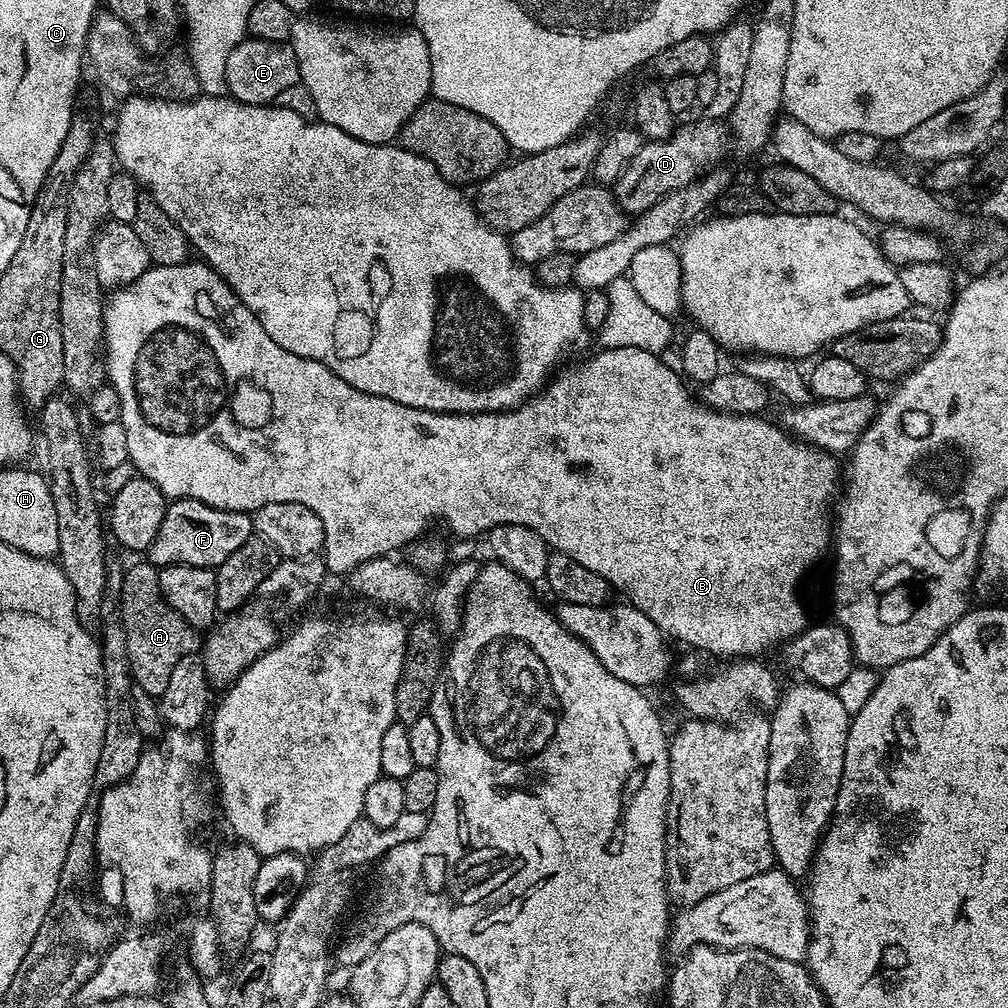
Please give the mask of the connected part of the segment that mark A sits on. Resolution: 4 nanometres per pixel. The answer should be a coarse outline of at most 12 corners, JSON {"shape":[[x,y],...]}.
{"shape":[[156,565],[120,591],[135,687],[159,698],[201,633],[166,602]]}

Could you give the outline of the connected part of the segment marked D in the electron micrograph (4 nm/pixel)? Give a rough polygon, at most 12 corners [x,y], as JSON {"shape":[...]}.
{"shape":[[724,122],[650,140],[614,185],[628,214],[715,169]]}

